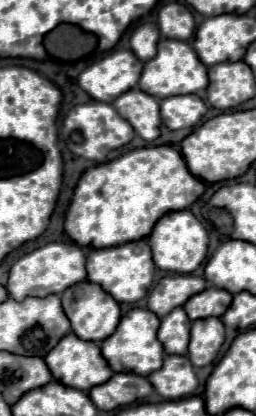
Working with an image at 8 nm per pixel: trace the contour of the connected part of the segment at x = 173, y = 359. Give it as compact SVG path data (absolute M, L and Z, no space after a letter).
M168 356L164 366L152 372L148 380L158 390L158 394L162 394L168 400L190 396L198 386L198 378L188 356Z

